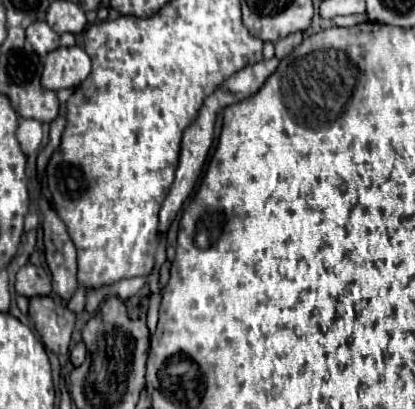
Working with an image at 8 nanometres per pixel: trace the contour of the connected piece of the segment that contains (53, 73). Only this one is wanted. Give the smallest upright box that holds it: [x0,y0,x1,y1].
[42,48,92,92]

